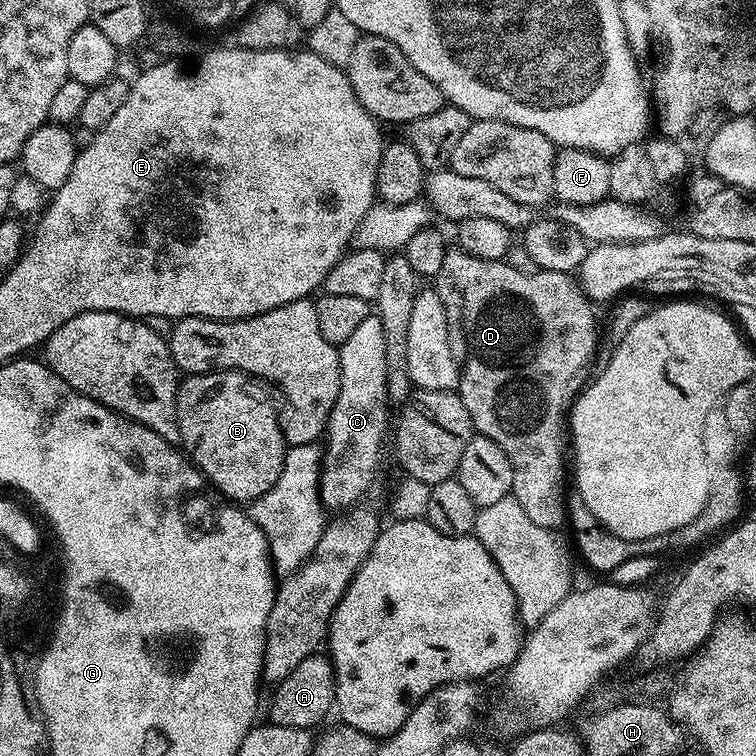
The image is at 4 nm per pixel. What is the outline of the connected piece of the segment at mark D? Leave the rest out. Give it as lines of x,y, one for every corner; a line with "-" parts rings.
458,246
449,247
446,258
442,258
442,270
438,270
438,274
434,278
434,287
438,298
442,298
442,306
446,306
446,318
449,325
460,327
460,336
458,332
458,340
464,343
464,356
462,352
462,363
460,364
460,386
459,394
462,398
462,406
466,406
466,410
470,414
472,419
473,429
479,435
490,438
490,442
498,442
498,447
502,450
502,454
506,454
506,458
510,458
510,466
514,470
514,478
512,479
511,495
515,496
516,501
522,506
522,510
526,510
526,514
534,522
538,522
538,526
543,528
551,528
553,530
560,530
560,527
565,527
566,524
566,491
564,492
564,444
566,448
566,421
570,416
570,409
577,396
580,395
582,389
585,387
586,379
584,375
587,374
588,368
590,372
590,365
593,363
596,354
596,345
598,343
598,324
596,328
596,312
594,309
593,301
589,300
583,288
580,286
579,279
575,275
566,272
545,272
543,270
536,271
534,273
523,273
520,270
516,270
514,266
508,264
504,260
483,260
482,258
474,258
474,254
464,252

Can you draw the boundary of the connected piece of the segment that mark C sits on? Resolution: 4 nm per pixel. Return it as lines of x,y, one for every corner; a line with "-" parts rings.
374,314
366,317
354,334
339,345
338,351
340,389
334,410
330,410
326,439
322,444
320,503
328,510
351,510
371,490
384,460
384,443
390,440
388,363
380,319

